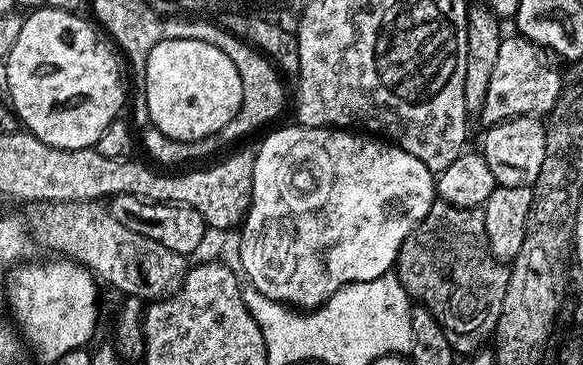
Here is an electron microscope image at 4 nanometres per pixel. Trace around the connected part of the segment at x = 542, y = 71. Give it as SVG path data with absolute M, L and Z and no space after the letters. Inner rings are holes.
M522 35L504 36L497 52L497 63L489 80L484 107L478 114L484 126L508 121L510 117L546 118L557 103L564 78L551 66L552 58ZM551 60L551 61L550 61Z

